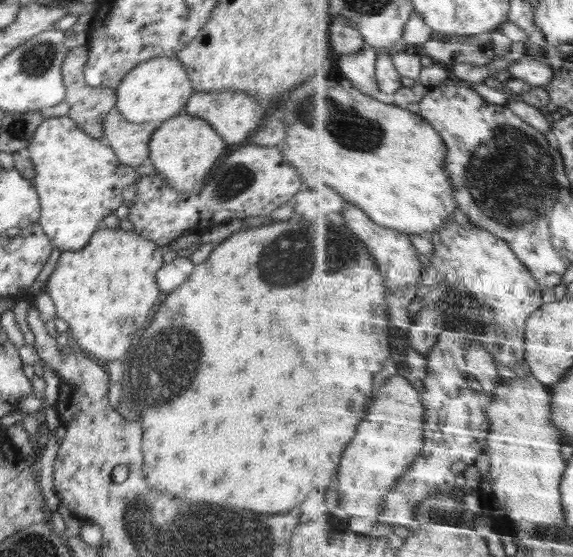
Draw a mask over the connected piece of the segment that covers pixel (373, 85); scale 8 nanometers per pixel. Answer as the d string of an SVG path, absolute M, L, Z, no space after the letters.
M369 45L359 53L352 53L341 58L339 73L341 77L351 81L355 88L370 96L382 92L377 78L377 63L383 52L379 48Z

